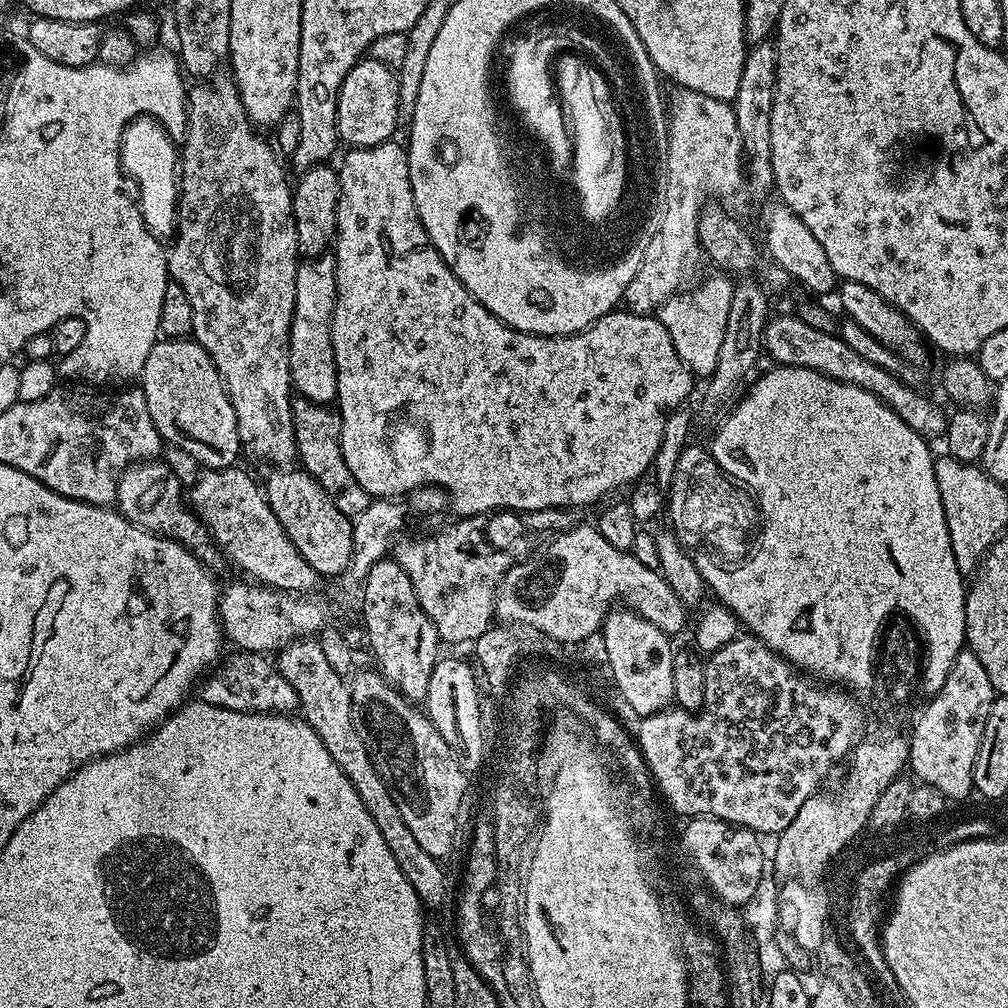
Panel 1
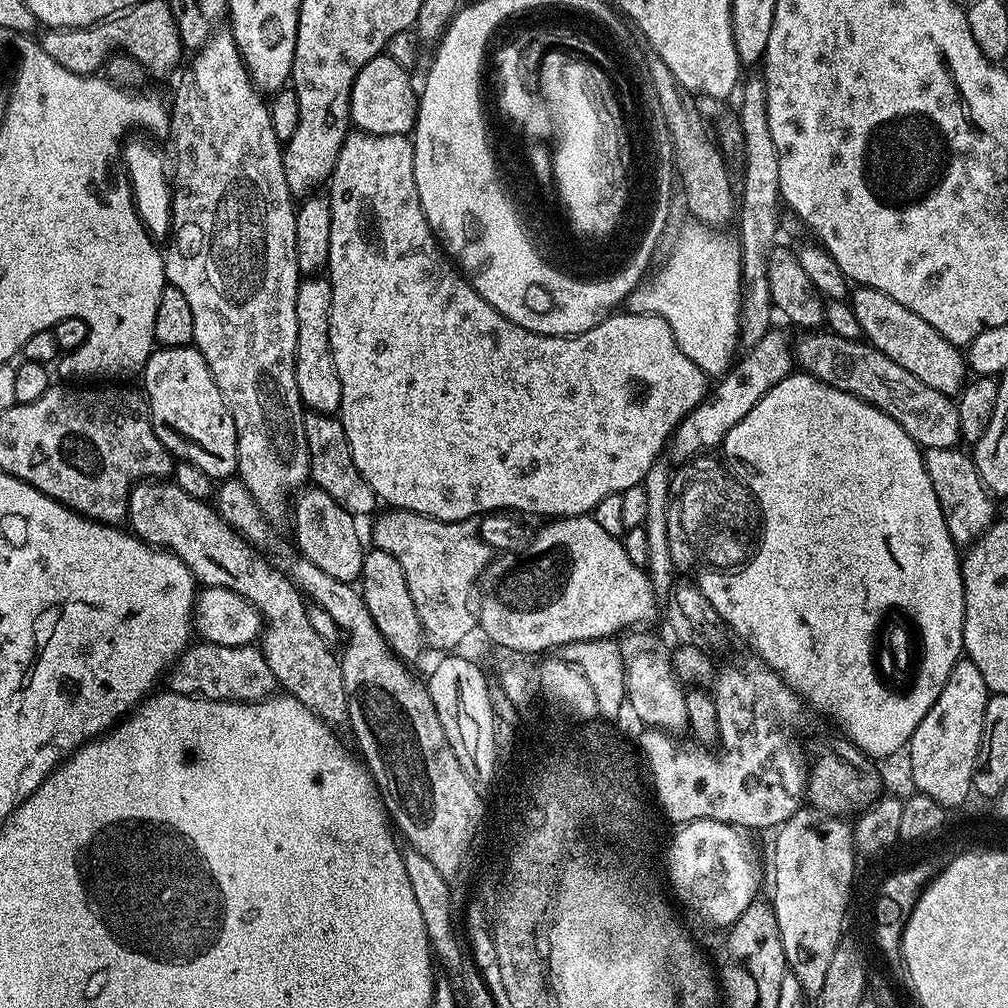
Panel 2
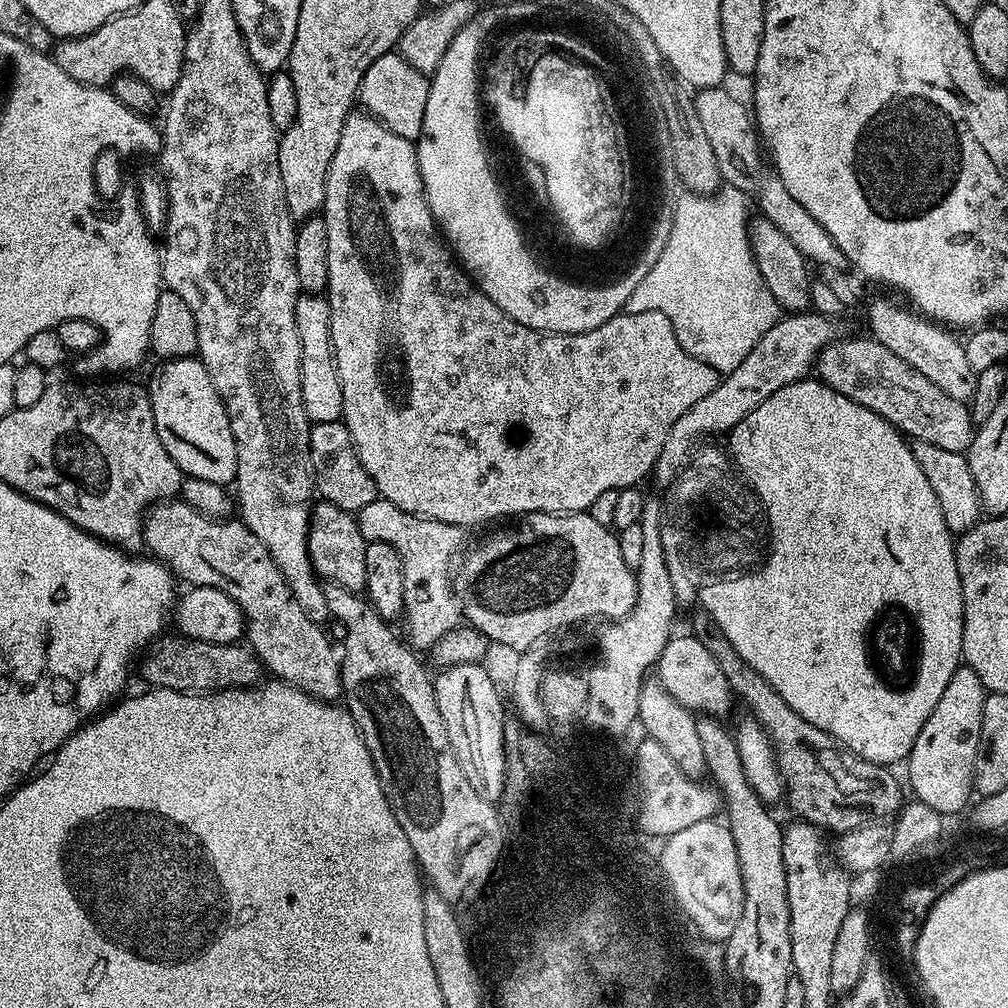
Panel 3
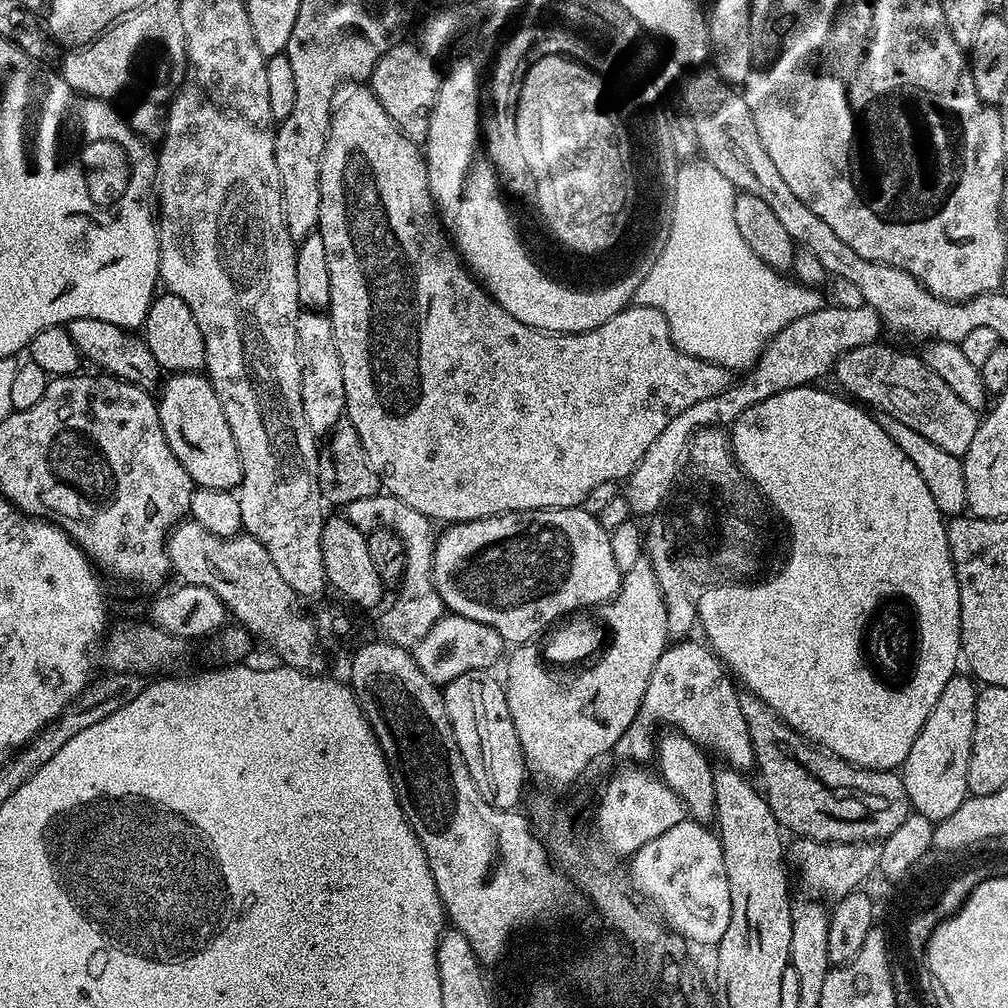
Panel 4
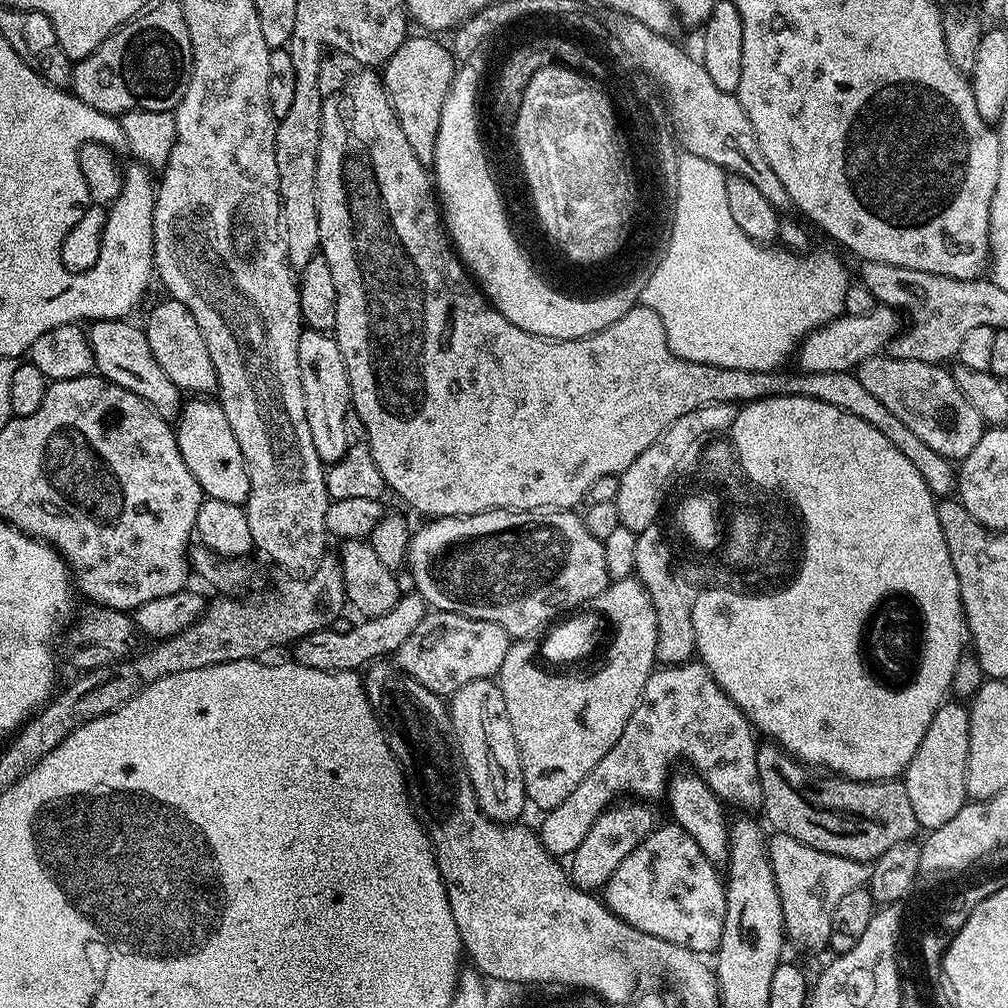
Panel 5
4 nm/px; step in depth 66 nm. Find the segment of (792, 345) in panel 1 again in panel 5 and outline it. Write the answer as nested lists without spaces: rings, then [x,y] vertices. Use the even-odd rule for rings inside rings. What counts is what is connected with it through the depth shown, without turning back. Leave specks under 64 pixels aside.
[[[887,354],[871,356],[862,361],[855,369],[854,375],[894,418],[902,418],[930,450],[938,450],[946,459],[959,462],[978,446],[985,430],[985,422],[970,406],[966,394],[954,382],[951,371],[947,367],[930,362],[903,360]]]

